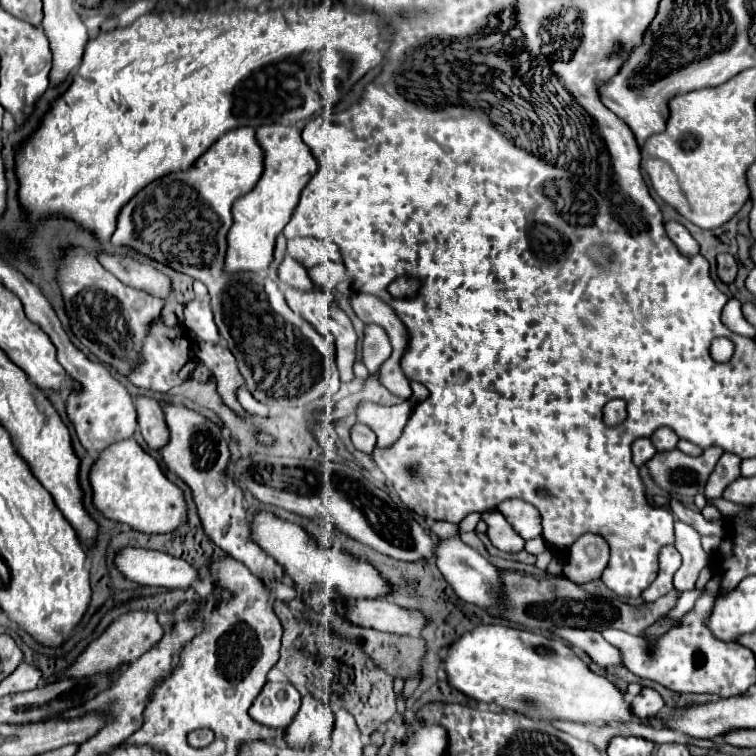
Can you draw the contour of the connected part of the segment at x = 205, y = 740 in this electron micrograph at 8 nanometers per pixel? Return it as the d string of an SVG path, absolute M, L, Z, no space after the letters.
M198 729L188 735L188 743L192 747L206 747L206 745L210 745L212 739L214 739L214 733L210 733L210 729Z

